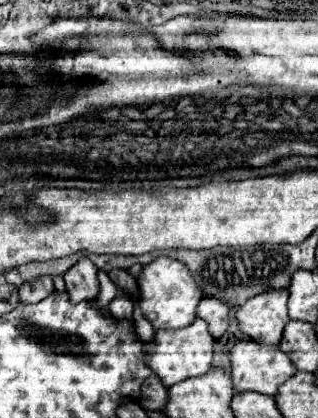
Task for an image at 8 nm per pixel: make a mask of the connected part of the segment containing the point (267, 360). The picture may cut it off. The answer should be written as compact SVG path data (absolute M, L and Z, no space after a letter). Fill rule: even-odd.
M239 340L231 350L231 372L233 386L237 392L253 390L261 394L275 394L281 384L285 384L295 372L295 364L279 346L263 346L255 340Z

